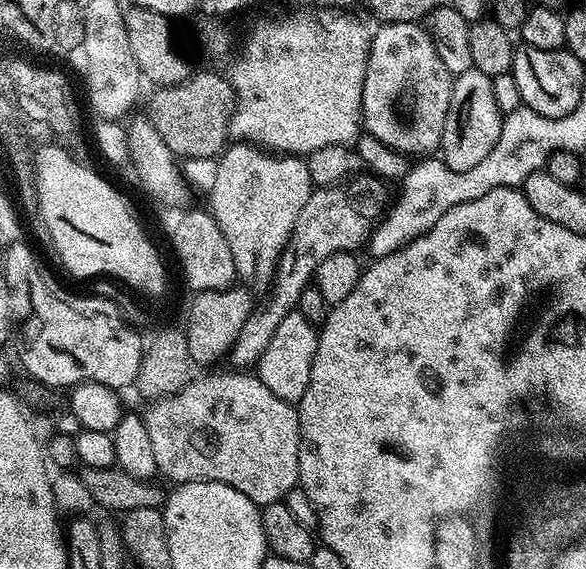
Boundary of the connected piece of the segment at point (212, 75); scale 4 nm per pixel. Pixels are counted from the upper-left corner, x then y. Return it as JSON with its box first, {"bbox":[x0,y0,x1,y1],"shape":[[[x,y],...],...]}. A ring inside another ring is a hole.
{"bbox":[146,71,236,160],"shape":[[[193,71],[184,81],[177,85],[166,85],[157,87],[148,104],[146,115],[154,122],[154,130],[158,130],[162,142],[170,146],[172,154],[176,158],[187,158],[188,160],[210,160],[219,157],[229,143],[229,124],[232,114],[236,109],[236,94],[232,88],[231,79],[219,76],[216,72]]]}

